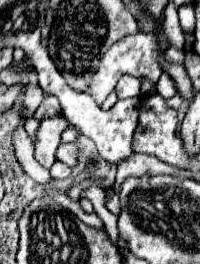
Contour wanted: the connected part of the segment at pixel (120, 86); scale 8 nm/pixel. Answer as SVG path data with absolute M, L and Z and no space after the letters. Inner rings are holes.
M122 75L116 83L116 93L120 99L126 99L126 97L134 97L140 93L140 81L134 81L134 77L126 77Z

